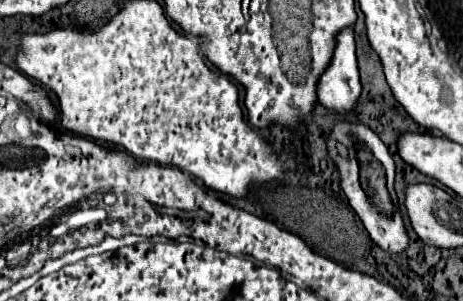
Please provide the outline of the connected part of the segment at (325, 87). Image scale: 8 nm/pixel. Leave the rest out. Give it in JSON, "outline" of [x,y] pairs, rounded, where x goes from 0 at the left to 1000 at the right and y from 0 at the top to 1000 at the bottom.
{"outline":[[[745,93],[728,120],[719,199],[685,279],[689,339],[728,379],[758,379],[780,319],[775,233],[767,193],[762,93]]]}

